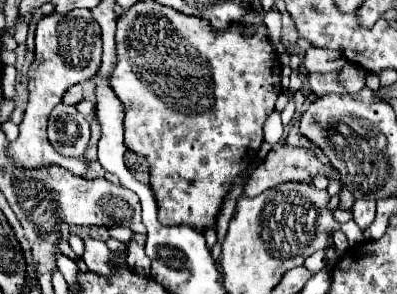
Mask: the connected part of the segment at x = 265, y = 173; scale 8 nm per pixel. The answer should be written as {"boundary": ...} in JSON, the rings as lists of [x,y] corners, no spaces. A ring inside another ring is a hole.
{"boundary":[[[277,144],[245,182],[243,196],[257,196],[283,182],[311,182],[311,176],[315,174],[325,174],[329,178],[339,176],[331,166],[321,164],[309,150]]]}

